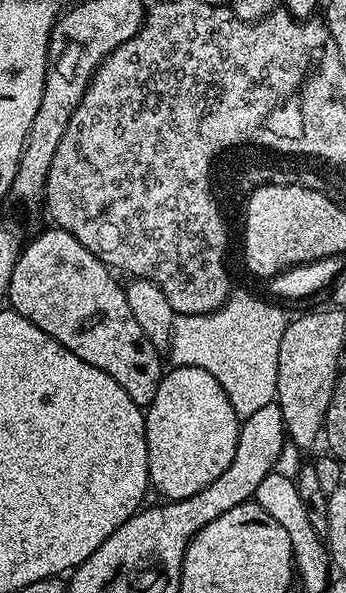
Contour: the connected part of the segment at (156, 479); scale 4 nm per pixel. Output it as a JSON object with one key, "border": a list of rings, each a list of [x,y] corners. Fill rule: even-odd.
{"border":[[[180,366],[170,368],[161,376],[158,391],[154,391],[154,399],[144,414],[146,427],[146,447],[148,448],[148,479],[151,488],[160,493],[161,498],[168,501],[181,501],[190,495],[198,495],[226,467],[230,467],[230,459],[234,459],[234,451],[238,447],[241,418],[236,416],[226,391],[223,390],[209,371],[198,366]]]}

